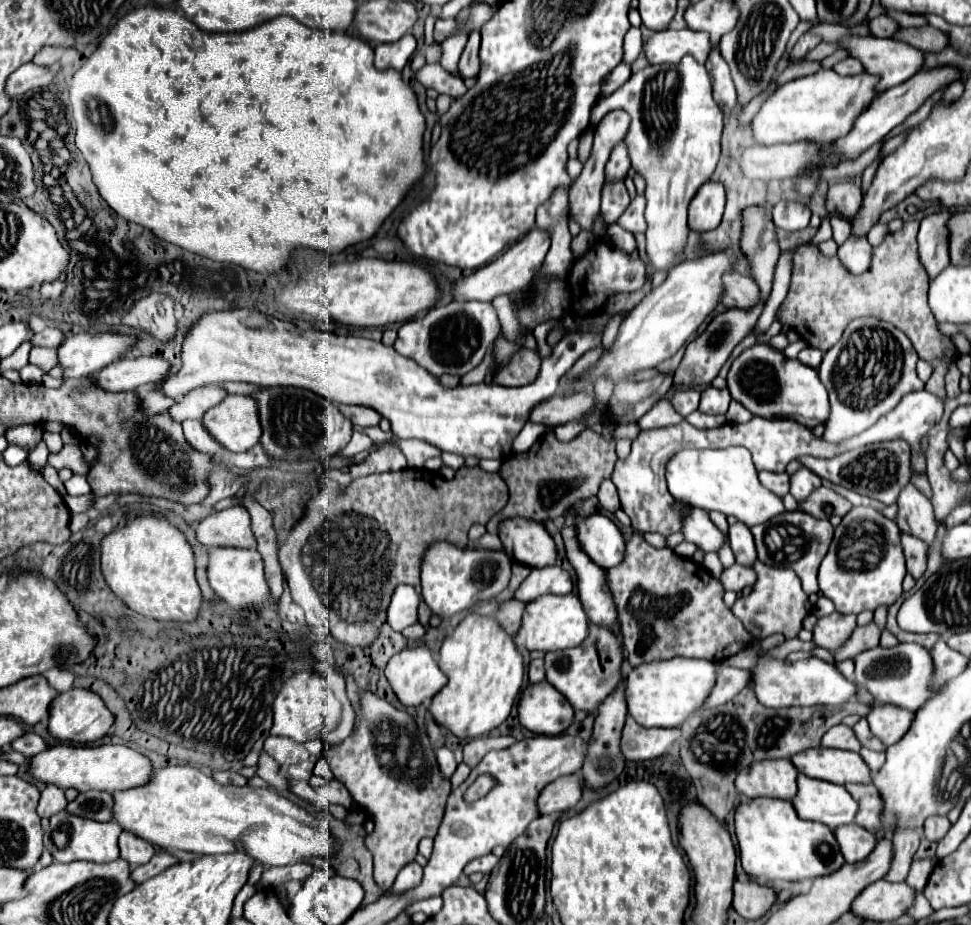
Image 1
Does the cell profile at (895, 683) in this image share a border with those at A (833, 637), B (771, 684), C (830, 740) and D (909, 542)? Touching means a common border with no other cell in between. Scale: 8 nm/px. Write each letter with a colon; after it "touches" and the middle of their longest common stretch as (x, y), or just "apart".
A: apart
B: touches (855, 683)
C: apart
D: apart

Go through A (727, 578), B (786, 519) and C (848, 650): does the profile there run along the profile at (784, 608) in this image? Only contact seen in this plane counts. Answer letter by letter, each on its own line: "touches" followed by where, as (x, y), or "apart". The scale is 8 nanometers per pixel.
A: touches (755, 574)
B: touches (786, 567)
C: apart

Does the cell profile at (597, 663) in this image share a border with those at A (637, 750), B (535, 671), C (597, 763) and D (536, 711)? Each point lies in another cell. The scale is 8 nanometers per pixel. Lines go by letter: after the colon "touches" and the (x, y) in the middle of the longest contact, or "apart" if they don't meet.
A: apart
B: touches (544, 669)
C: touches (610, 693)
D: touches (562, 694)

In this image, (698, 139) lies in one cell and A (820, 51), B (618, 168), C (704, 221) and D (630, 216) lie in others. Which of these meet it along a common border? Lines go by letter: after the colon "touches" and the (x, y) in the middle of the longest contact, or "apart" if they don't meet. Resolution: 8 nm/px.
A: apart
B: touches (628, 154)
C: touches (690, 201)
D: touches (643, 213)

